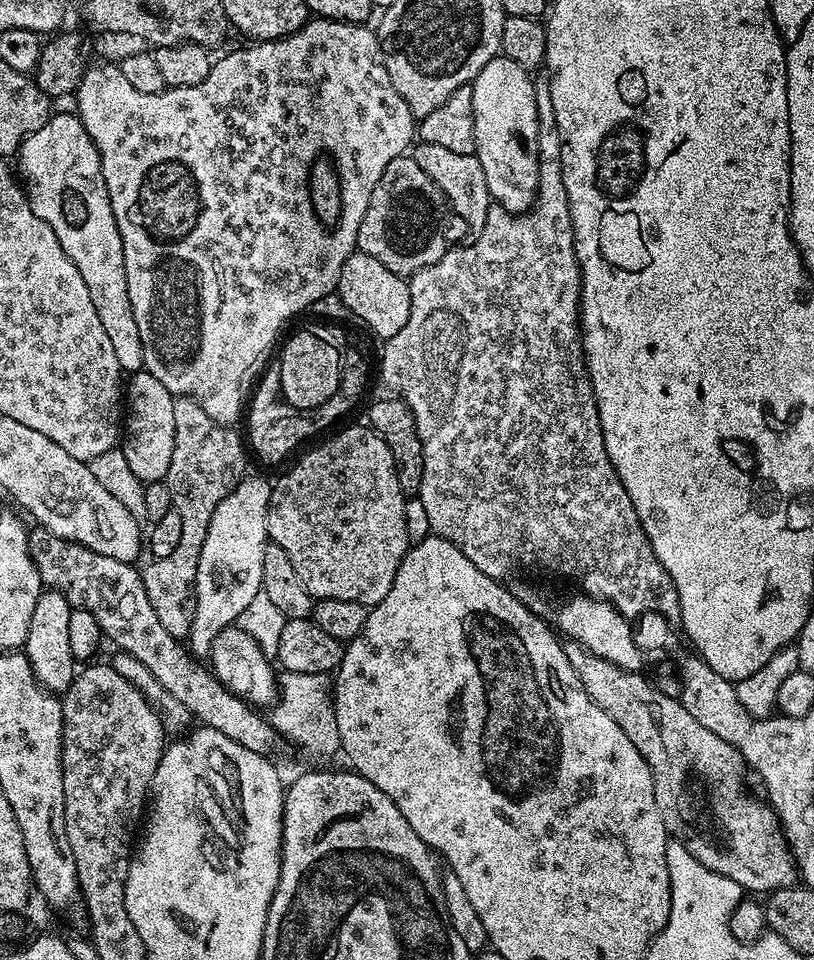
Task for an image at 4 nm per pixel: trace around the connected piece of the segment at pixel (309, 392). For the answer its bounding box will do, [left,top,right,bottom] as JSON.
[278,328,341,408]

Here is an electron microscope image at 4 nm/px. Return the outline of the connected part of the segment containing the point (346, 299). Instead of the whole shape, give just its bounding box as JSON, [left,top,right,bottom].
[338,250,410,341]

